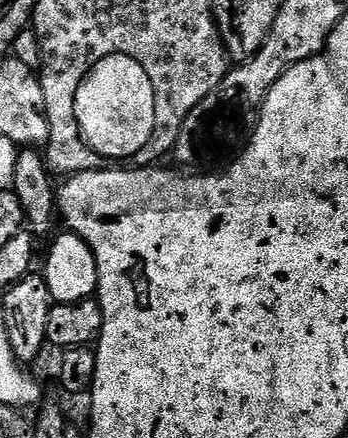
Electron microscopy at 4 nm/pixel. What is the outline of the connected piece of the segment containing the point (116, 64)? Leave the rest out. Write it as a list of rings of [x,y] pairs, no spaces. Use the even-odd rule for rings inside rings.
[[[126,55],[103,58],[92,67],[76,93],[75,115],[90,150],[105,159],[127,159],[144,150],[155,117],[153,86],[146,71]]]

